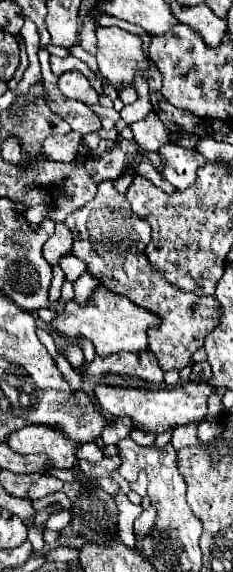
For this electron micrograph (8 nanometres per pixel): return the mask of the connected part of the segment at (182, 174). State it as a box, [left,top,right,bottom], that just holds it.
[160,143,206,191]

